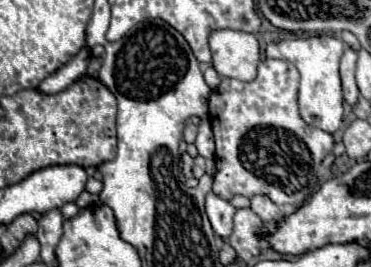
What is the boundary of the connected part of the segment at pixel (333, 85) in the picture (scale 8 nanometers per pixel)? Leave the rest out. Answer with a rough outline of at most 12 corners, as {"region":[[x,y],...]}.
{"region":[[334,35],[270,41],[266,57],[300,71],[300,117],[326,133],[342,125]]}

